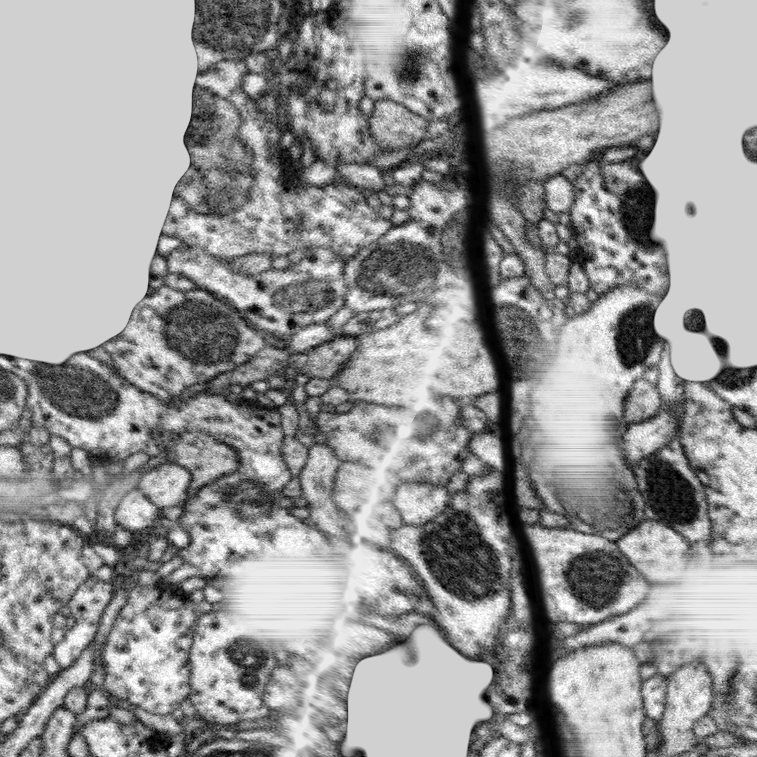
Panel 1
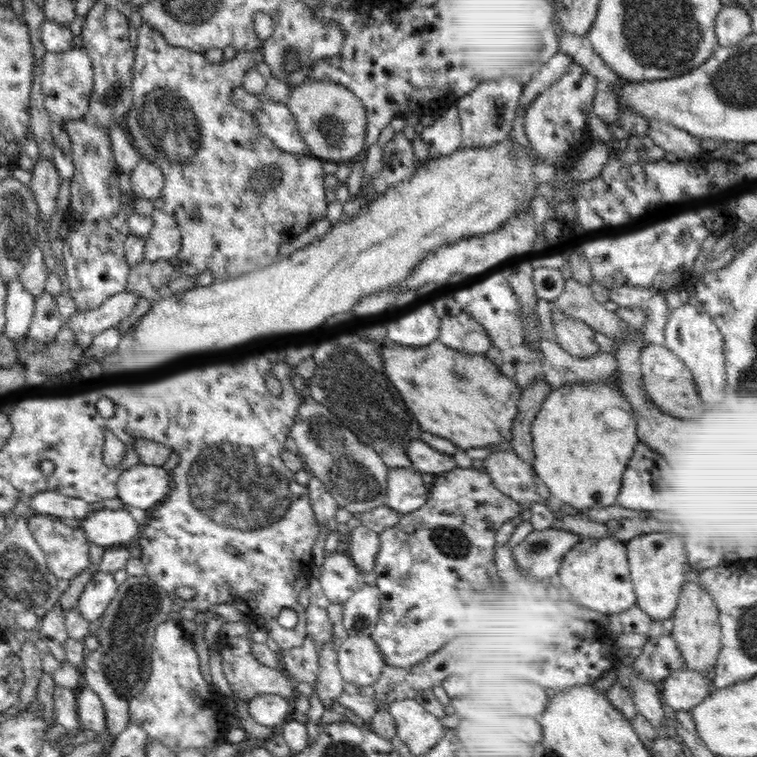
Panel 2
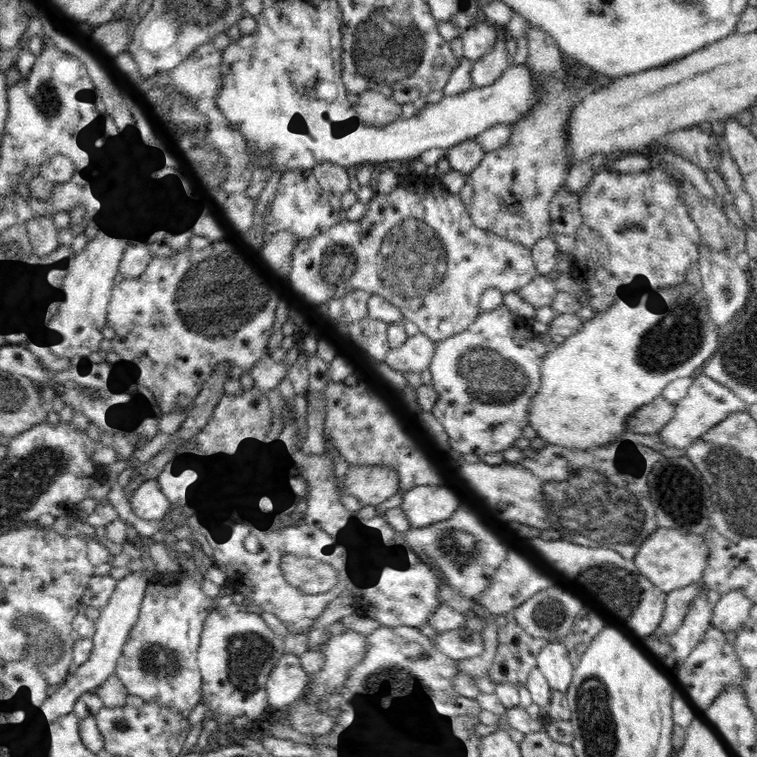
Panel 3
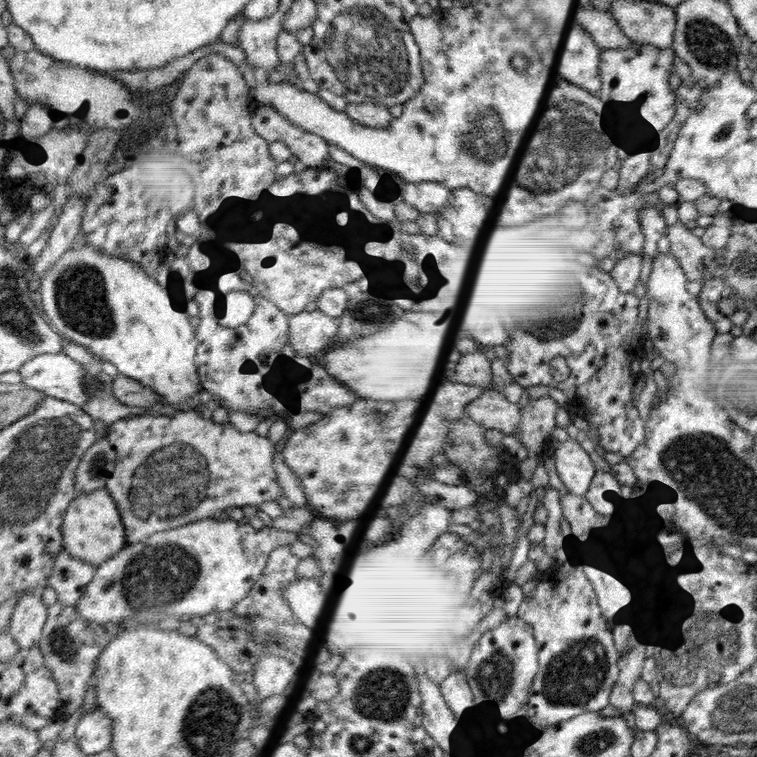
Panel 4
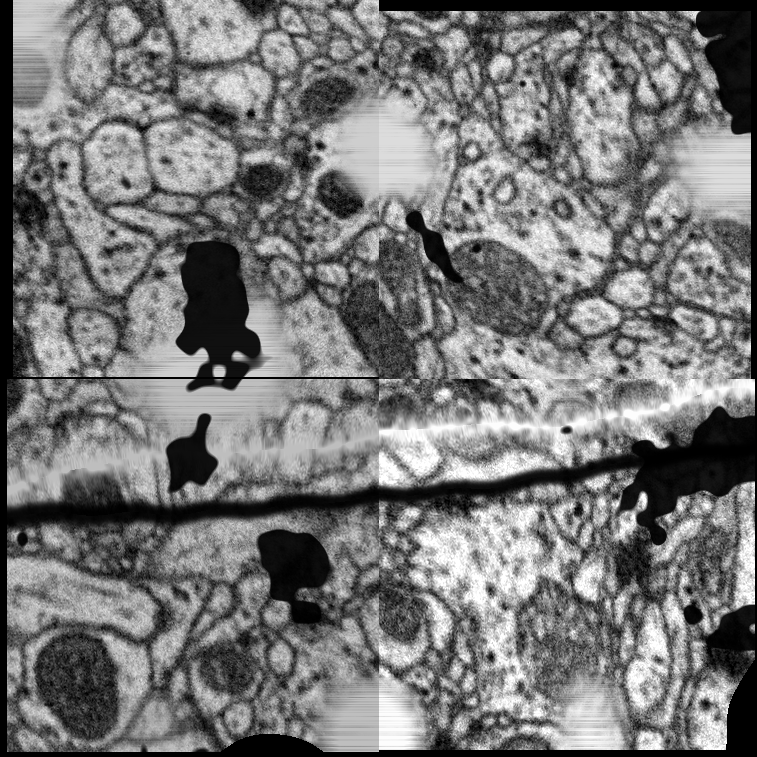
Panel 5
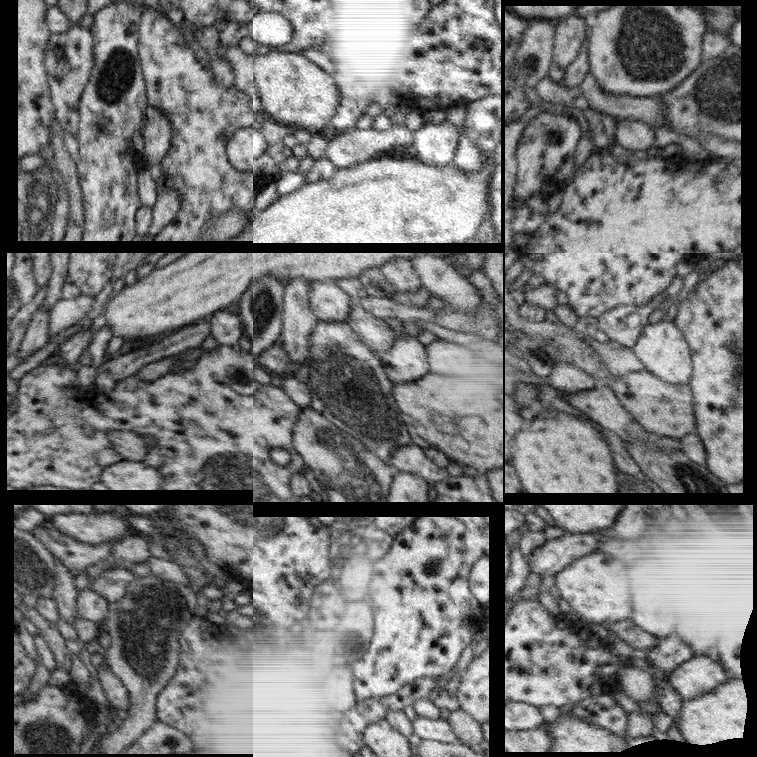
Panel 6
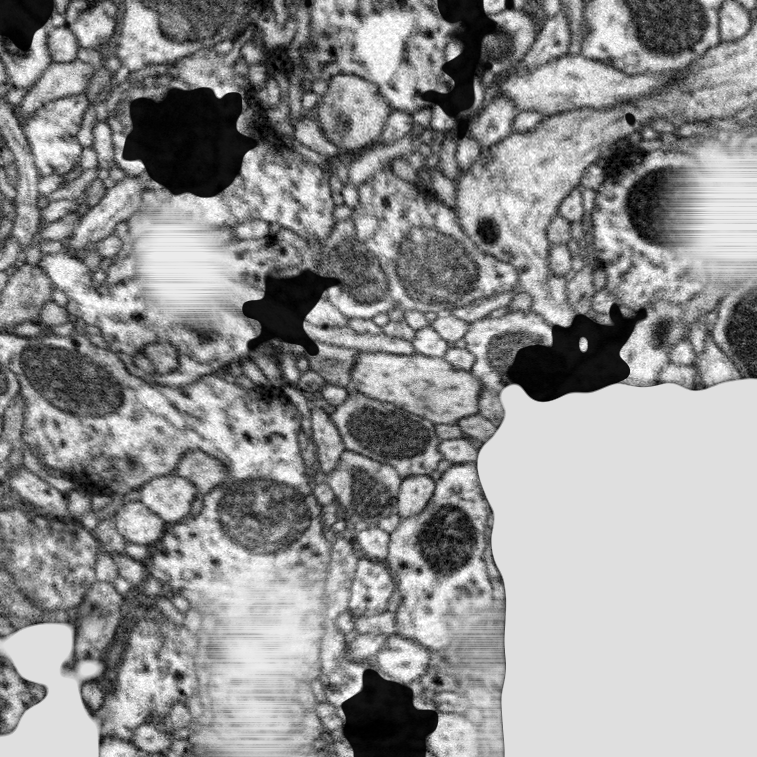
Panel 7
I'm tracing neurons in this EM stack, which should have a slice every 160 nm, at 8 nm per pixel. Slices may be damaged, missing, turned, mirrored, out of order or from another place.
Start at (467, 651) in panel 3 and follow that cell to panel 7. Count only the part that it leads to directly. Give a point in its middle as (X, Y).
(402, 661)

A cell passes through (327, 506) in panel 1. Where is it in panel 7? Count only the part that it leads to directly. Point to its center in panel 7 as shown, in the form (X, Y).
(329, 446)

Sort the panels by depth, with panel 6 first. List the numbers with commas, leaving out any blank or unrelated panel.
6, 2, 5, 7, 1, 3, 4

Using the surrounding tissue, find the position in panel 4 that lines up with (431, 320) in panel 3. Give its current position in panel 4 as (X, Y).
(295, 289)

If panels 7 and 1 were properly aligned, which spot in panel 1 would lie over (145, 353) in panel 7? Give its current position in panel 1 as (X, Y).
(148, 365)

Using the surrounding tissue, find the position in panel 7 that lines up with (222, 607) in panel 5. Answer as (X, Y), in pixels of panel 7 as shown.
(510, 103)

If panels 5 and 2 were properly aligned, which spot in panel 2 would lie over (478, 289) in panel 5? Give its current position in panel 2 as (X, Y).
(256, 481)

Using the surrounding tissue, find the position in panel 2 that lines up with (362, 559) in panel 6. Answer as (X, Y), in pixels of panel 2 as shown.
(368, 534)

